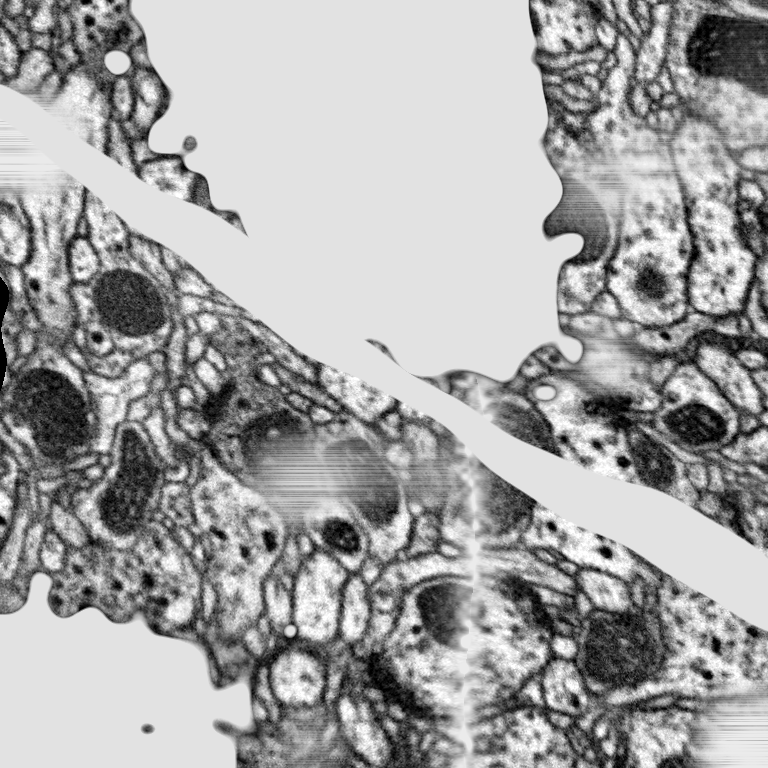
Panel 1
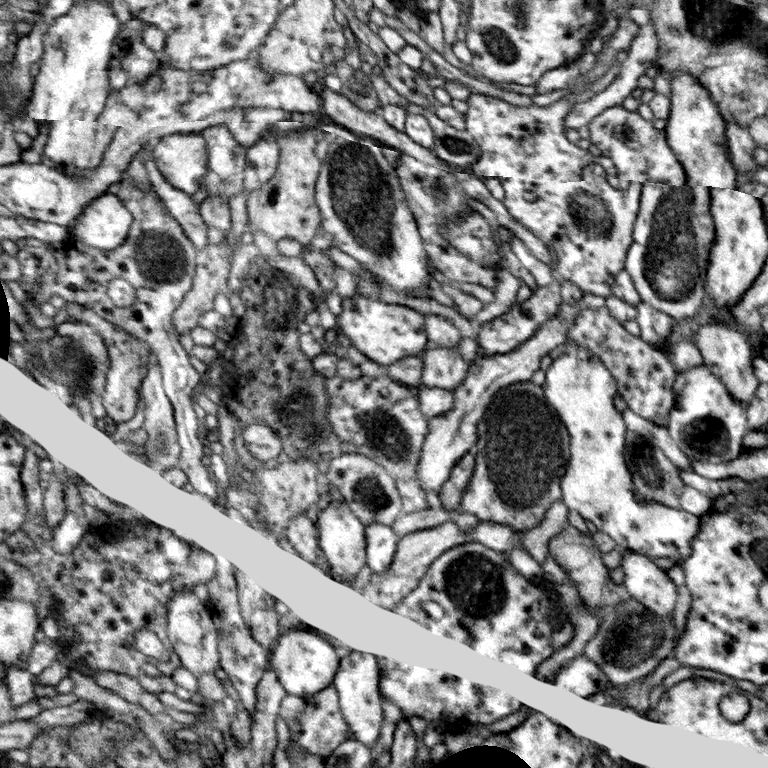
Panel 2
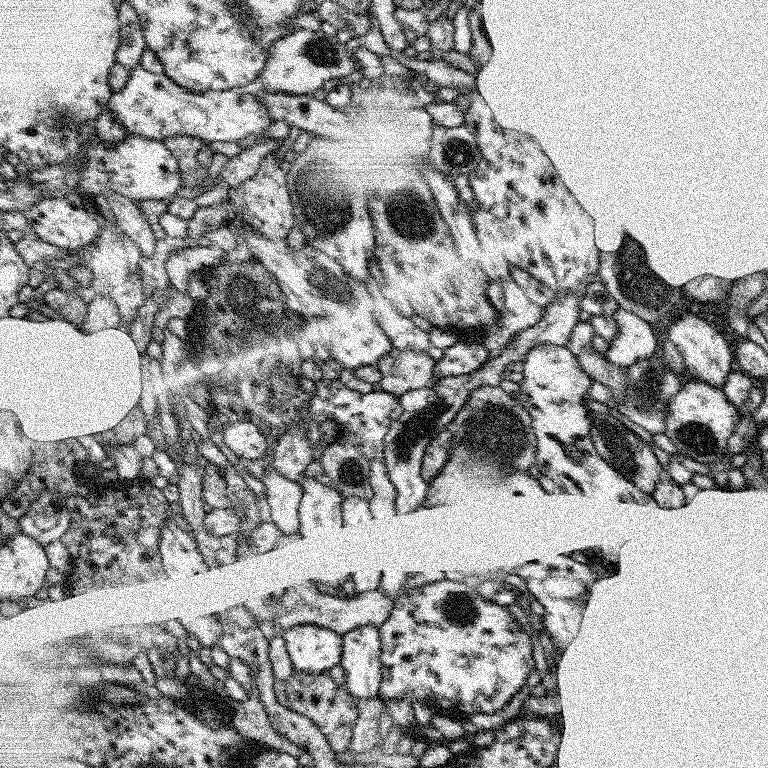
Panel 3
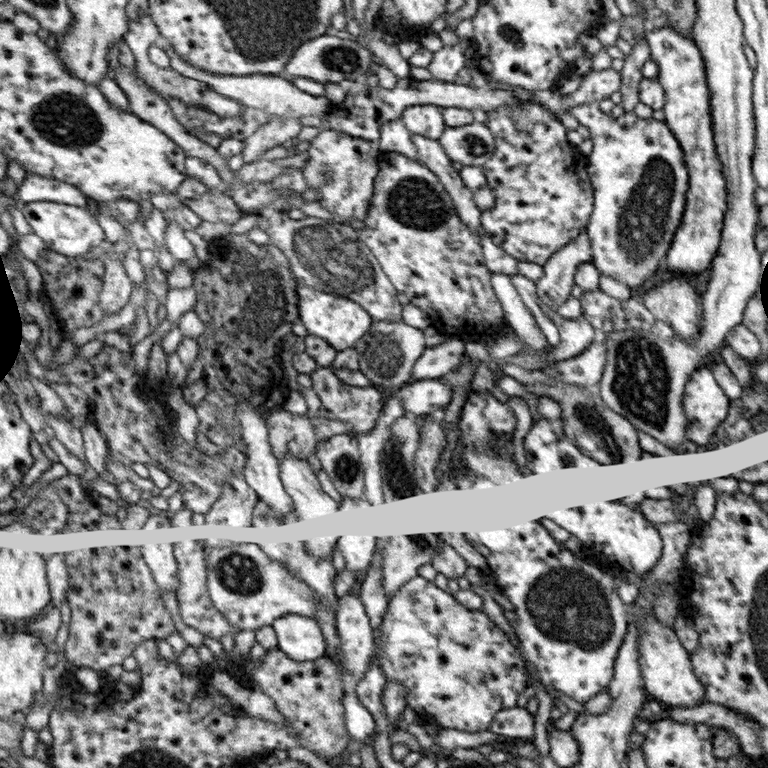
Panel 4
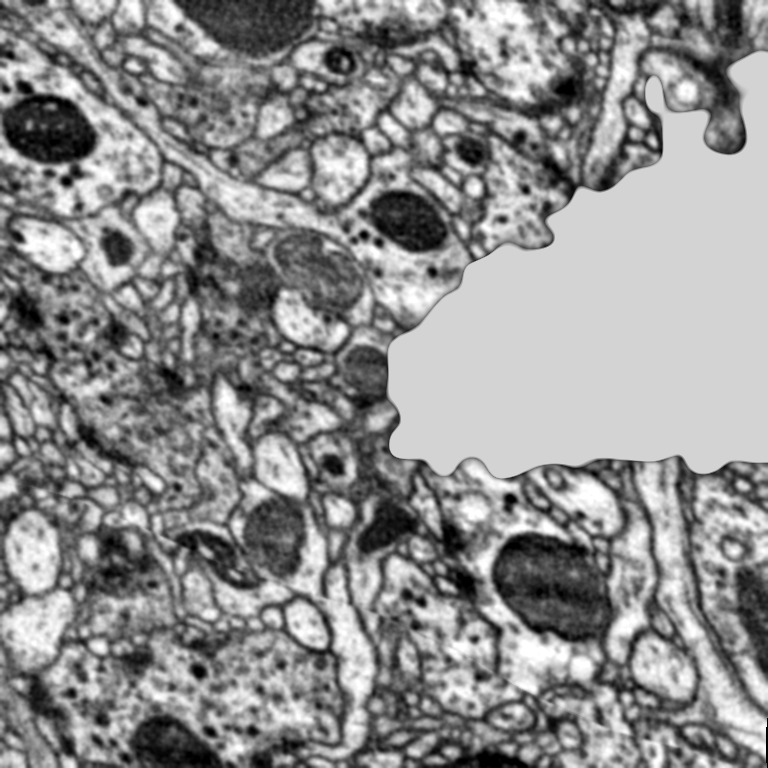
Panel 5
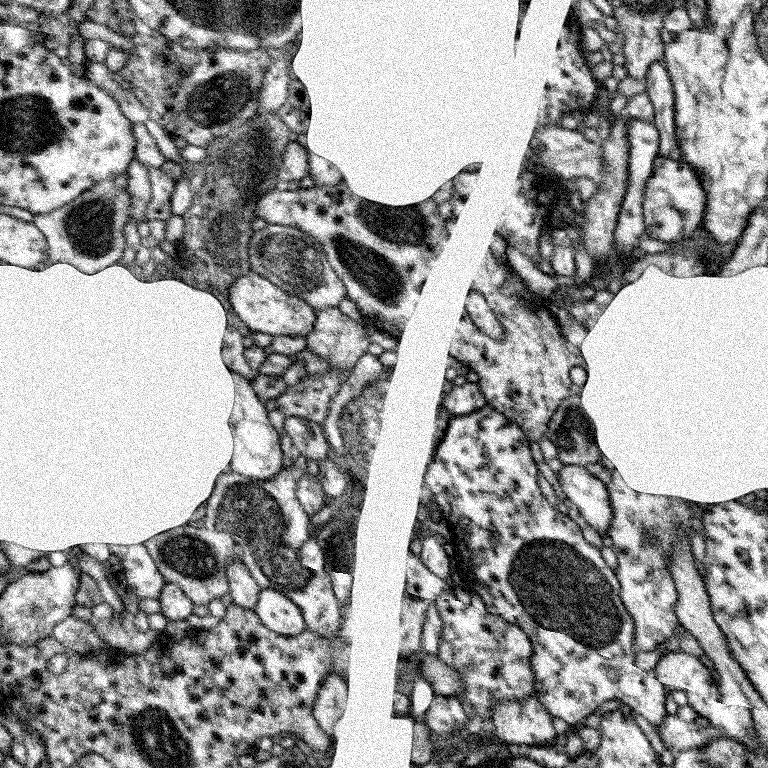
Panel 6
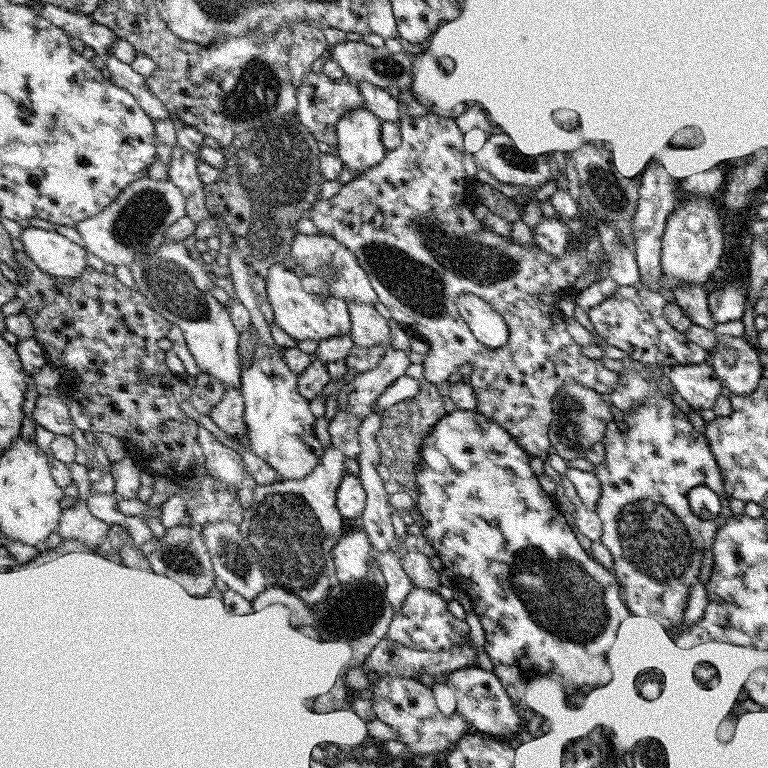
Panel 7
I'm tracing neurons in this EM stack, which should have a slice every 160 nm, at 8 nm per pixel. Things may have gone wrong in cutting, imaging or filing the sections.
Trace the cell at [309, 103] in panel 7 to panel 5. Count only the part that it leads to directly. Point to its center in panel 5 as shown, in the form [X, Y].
[350, 109]

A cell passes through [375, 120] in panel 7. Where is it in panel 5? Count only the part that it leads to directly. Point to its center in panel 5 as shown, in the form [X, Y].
[342, 162]

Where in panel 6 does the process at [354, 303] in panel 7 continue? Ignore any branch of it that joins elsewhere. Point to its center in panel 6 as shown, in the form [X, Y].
[337, 339]

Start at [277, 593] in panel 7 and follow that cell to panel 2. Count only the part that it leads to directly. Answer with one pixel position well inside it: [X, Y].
[309, 665]

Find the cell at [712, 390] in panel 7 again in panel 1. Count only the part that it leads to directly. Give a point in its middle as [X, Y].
[696, 416]

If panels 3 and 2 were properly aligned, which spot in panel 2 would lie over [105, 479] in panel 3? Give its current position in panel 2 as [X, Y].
[103, 519]

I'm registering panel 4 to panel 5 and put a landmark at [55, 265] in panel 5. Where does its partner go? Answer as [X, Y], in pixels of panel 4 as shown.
[68, 250]

